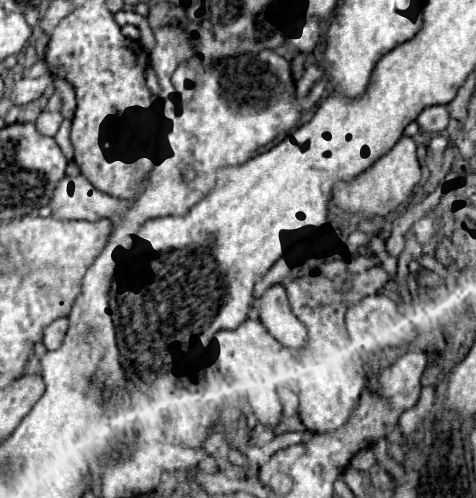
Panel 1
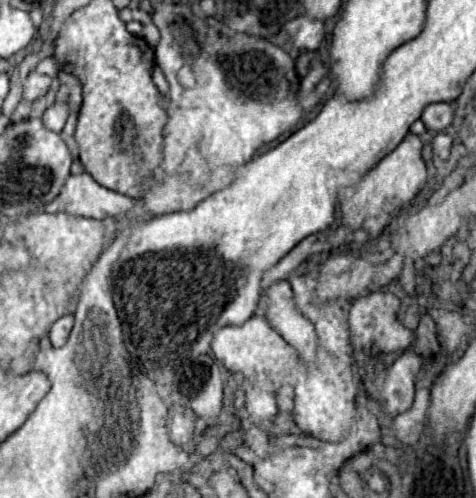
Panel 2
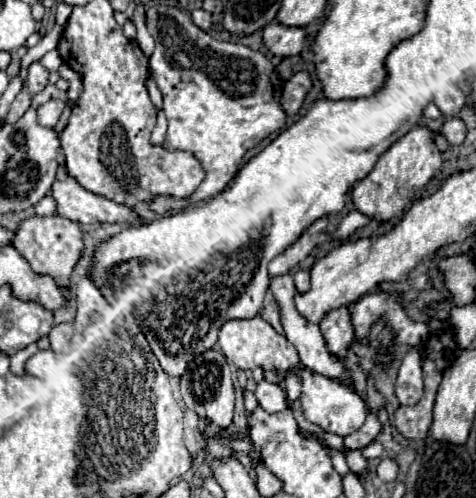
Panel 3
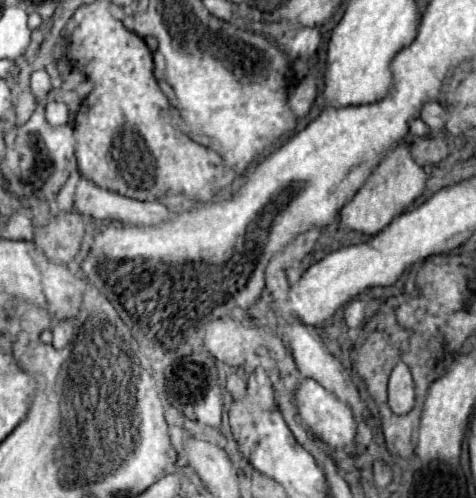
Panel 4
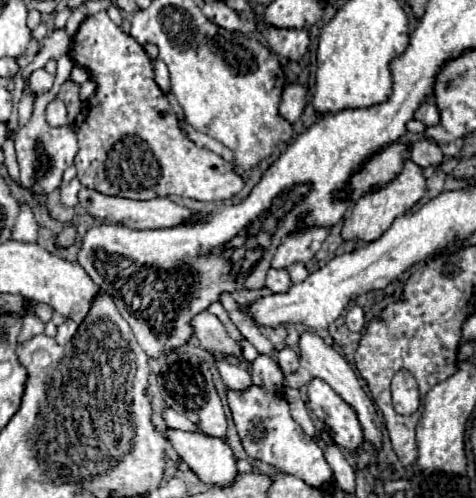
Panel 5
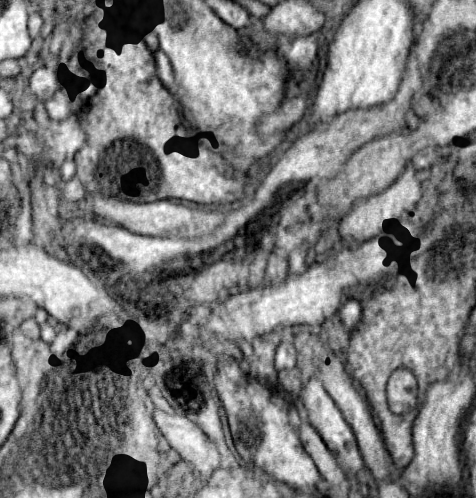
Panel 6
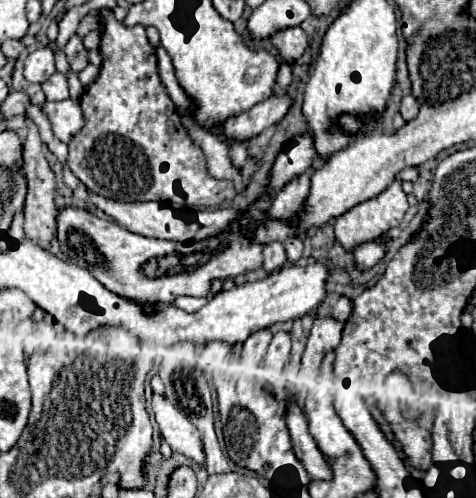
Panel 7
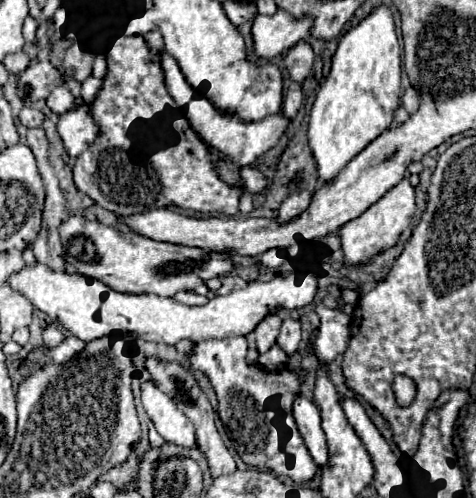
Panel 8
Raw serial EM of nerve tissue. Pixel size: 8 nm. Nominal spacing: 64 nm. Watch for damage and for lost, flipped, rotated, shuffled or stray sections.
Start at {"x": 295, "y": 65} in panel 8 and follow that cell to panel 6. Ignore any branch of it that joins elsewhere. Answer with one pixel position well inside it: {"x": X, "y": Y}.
{"x": 302, "y": 52}

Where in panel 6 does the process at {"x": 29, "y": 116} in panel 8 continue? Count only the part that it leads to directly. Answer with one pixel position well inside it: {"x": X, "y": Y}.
{"x": 12, "y": 123}

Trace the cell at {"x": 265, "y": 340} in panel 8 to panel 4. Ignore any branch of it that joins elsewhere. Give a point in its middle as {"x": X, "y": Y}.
{"x": 259, "y": 384}

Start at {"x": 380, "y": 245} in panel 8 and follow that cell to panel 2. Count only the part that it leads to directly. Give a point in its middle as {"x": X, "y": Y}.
{"x": 399, "y": 178}

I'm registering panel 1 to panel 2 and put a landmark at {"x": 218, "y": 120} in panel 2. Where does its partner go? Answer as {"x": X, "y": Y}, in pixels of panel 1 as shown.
{"x": 212, "y": 123}

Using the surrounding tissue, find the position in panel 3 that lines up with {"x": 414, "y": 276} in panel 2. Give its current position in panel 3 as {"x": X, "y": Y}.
{"x": 427, "y": 268}

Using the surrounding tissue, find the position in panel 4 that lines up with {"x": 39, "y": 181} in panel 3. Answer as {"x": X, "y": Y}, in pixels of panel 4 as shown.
{"x": 54, "y": 179}

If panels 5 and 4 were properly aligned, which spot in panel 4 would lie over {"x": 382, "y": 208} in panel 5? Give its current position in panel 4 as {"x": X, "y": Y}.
{"x": 379, "y": 206}

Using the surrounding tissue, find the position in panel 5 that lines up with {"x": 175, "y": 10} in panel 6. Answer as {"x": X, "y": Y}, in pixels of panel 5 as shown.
{"x": 174, "y": 19}

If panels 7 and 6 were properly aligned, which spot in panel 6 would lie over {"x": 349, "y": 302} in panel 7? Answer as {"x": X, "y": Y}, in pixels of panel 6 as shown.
{"x": 356, "y": 305}

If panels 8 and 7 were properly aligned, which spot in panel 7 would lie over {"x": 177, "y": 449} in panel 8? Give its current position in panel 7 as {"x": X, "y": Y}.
{"x": 178, "y": 447}

